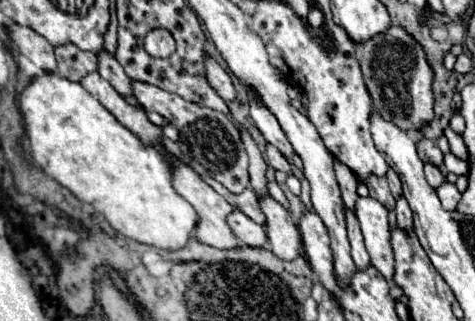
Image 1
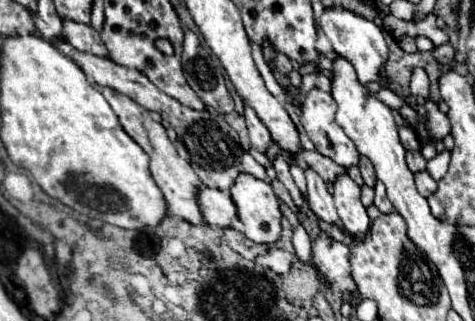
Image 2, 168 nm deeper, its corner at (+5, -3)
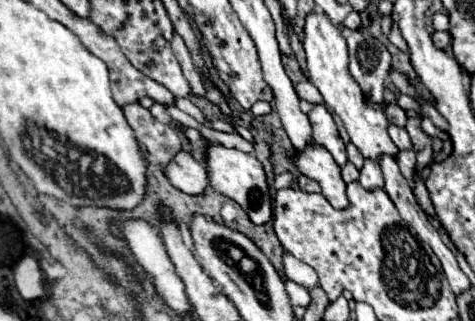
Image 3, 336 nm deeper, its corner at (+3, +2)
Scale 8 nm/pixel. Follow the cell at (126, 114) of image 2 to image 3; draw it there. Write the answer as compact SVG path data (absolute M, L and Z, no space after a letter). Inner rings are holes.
M139 103L123 107L123 113L135 133L135 139L141 143L141 147L147 149L149 159L163 169L169 159L181 149L181 139L177 131L171 125L157 121L149 113L149 109L143 109Z

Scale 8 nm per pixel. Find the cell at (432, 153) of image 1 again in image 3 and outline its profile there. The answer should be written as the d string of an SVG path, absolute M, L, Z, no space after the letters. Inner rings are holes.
M389 103L389 105L385 105L383 111L385 111L385 115L387 115L387 119L389 119L391 123L395 123L395 125L399 125L399 127L405 127L407 115L405 115L405 111L403 111L399 105Z

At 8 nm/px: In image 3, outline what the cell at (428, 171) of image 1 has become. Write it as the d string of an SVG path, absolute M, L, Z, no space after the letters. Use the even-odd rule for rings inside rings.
M389 123L387 133L389 133L391 141L393 141L399 149L411 149L411 147L413 147L413 145L411 145L411 139L409 139L409 135L407 135L407 131L405 131L403 127L397 127L397 125L391 125L391 123Z

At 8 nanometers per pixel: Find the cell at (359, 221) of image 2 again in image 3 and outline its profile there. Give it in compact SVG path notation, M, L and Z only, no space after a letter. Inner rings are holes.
M311 141L303 151L291 151L289 159L293 161L295 169L317 181L321 187L321 195L337 209L345 209L349 205L347 195L345 195L345 181L341 179L341 169L333 161L333 157L323 149L323 145L317 145Z

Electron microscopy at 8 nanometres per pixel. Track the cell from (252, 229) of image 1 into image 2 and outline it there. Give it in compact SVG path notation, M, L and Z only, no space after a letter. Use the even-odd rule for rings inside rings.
M203 188L199 192L199 206L201 212L207 220L207 224L215 224L219 228L229 228L233 226L237 218L237 206L233 206L233 200L229 192L213 190L213 188Z

